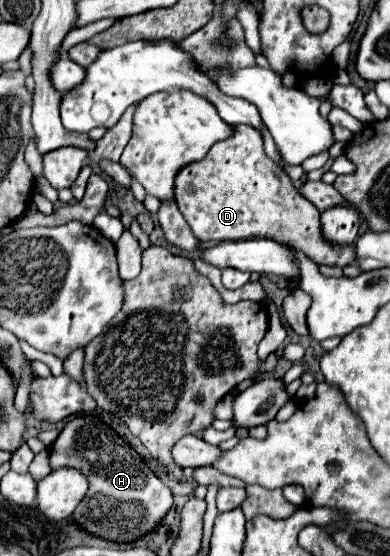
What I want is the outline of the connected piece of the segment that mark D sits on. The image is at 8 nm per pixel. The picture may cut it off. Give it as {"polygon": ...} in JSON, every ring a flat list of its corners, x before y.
{"polygon":[[233,126,233,136,215,142,201,162,185,166,175,178,175,202,193,234,203,242,267,236,299,248,317,264,343,268,355,262,353,246,339,248,323,240,317,208,295,190,285,170,263,152,261,134,253,126]]}

